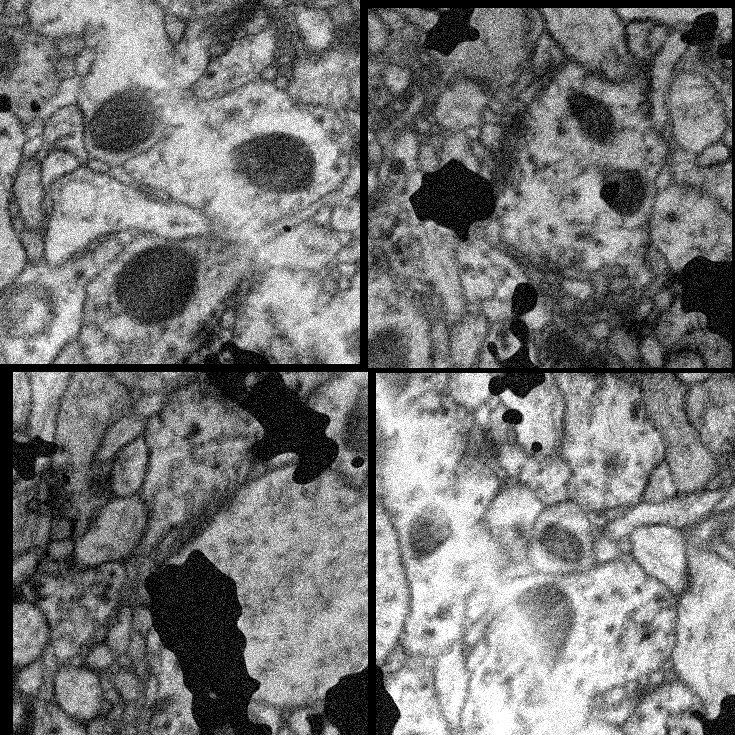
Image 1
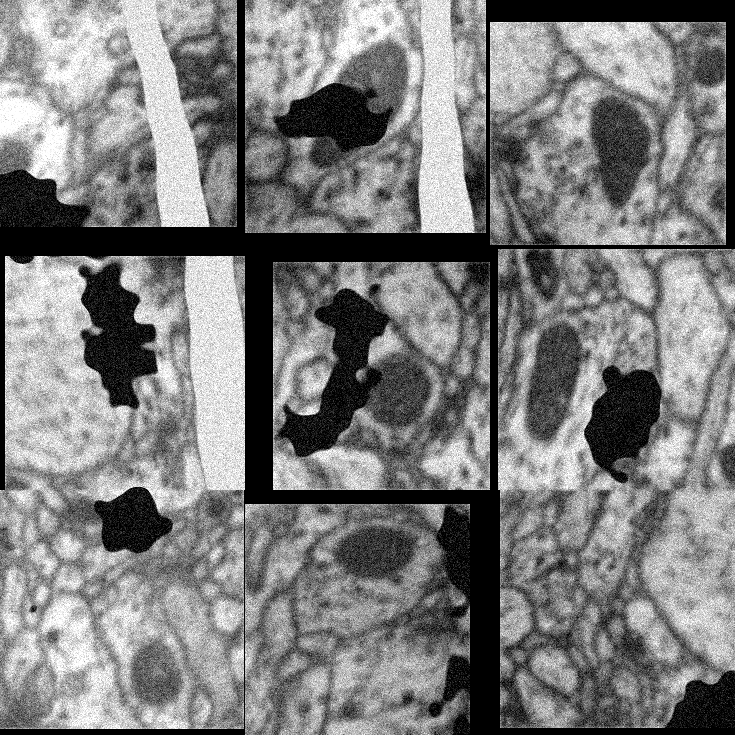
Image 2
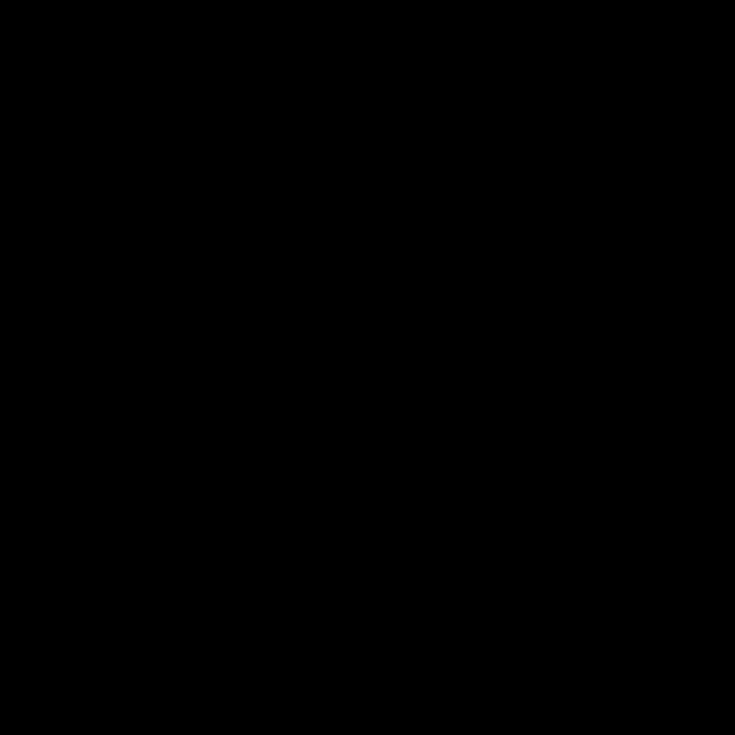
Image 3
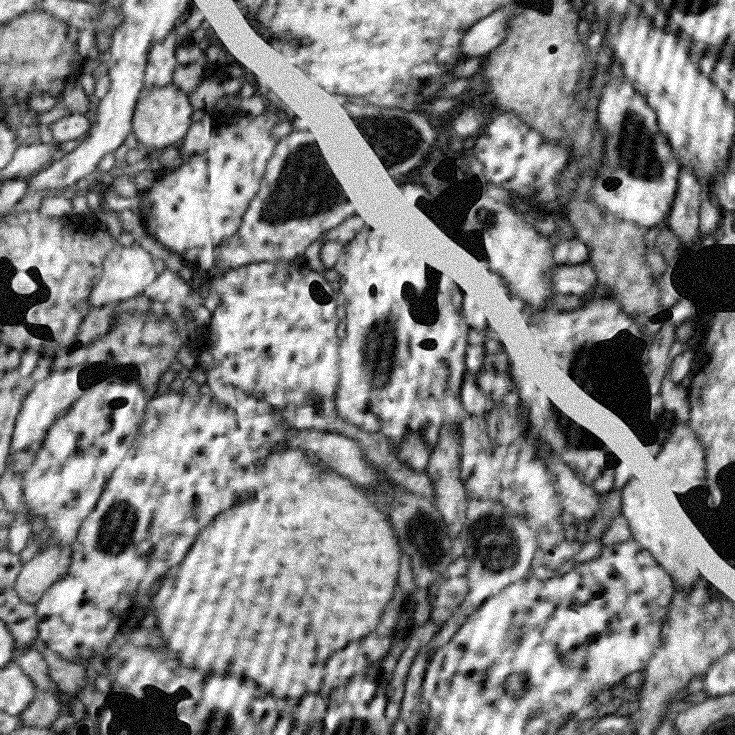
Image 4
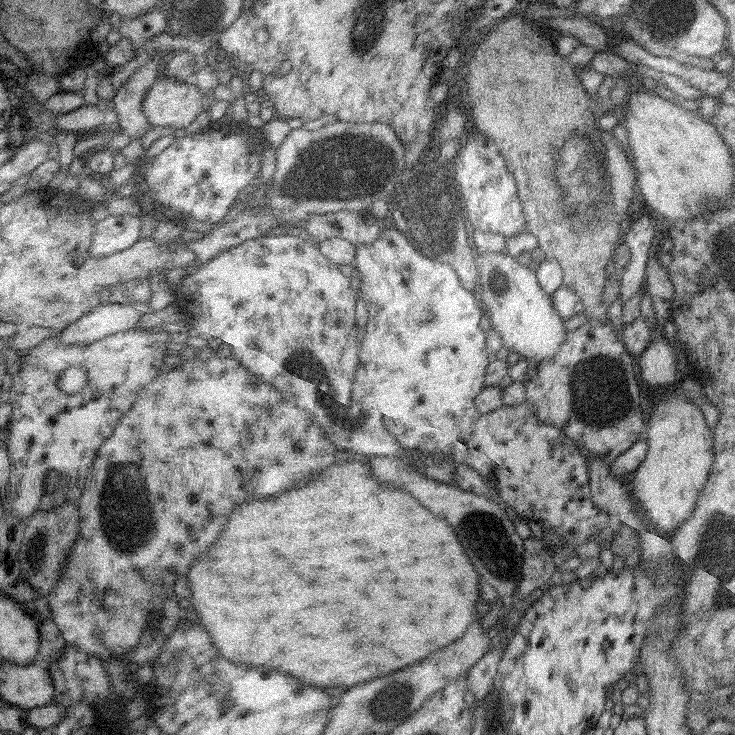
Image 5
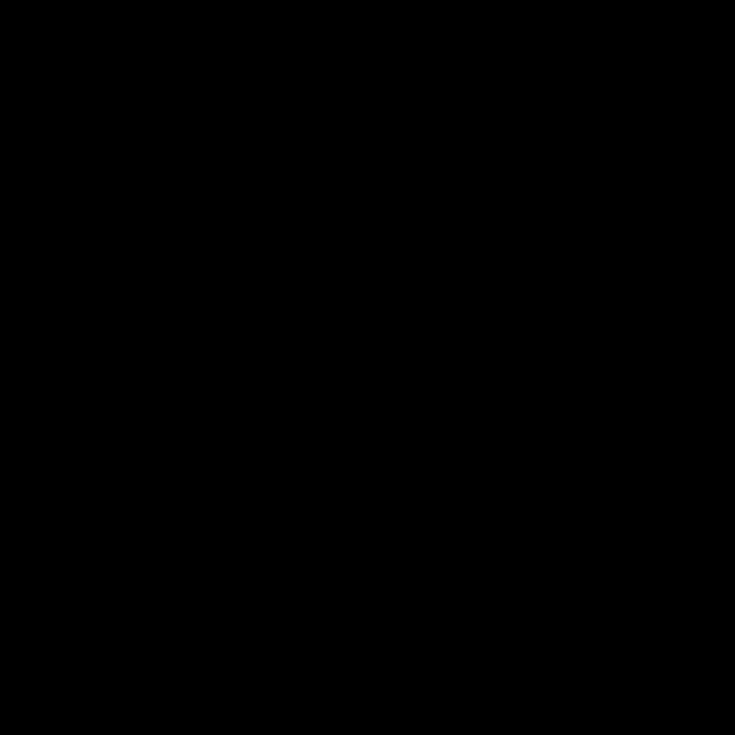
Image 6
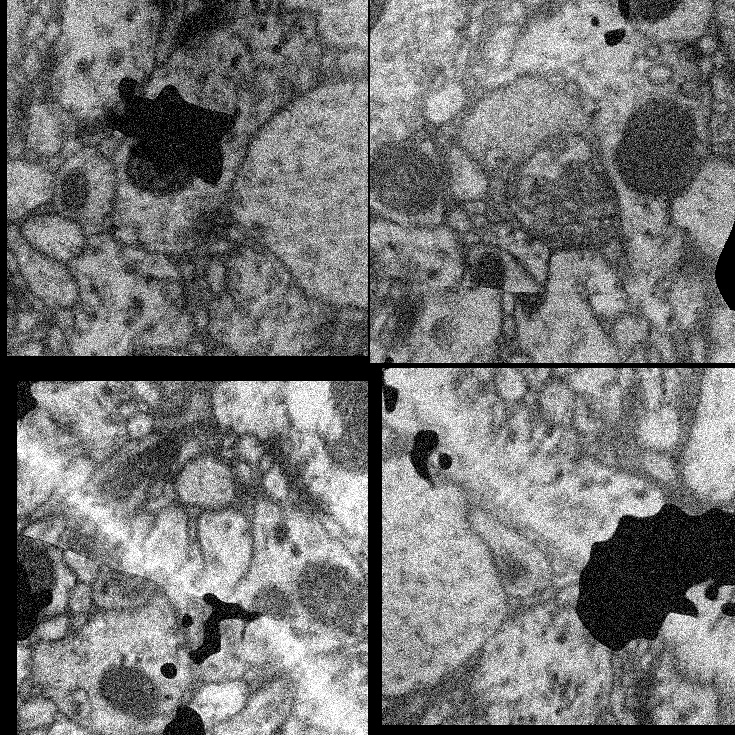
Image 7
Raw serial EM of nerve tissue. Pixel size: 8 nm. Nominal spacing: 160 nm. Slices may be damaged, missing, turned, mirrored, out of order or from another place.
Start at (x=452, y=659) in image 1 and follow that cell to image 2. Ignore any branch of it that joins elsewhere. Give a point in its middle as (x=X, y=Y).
(x=197, y=485)

